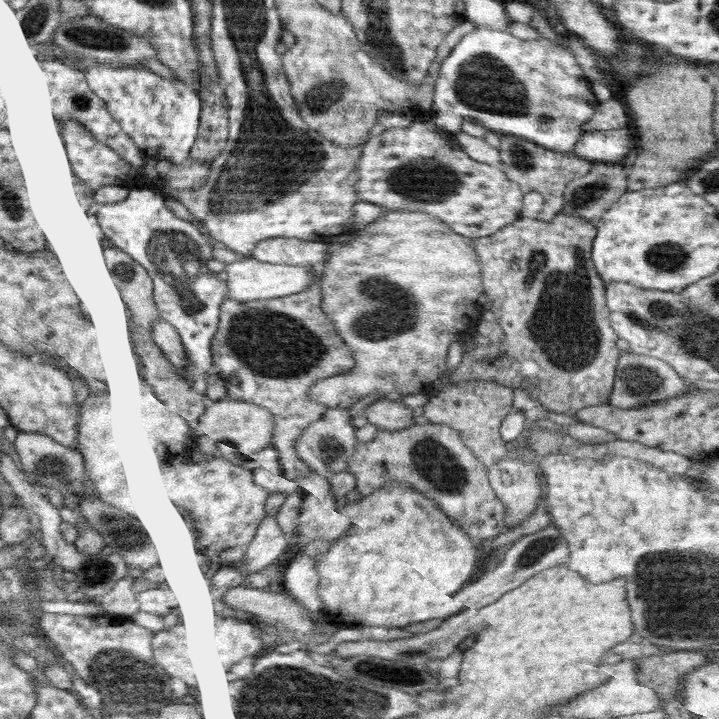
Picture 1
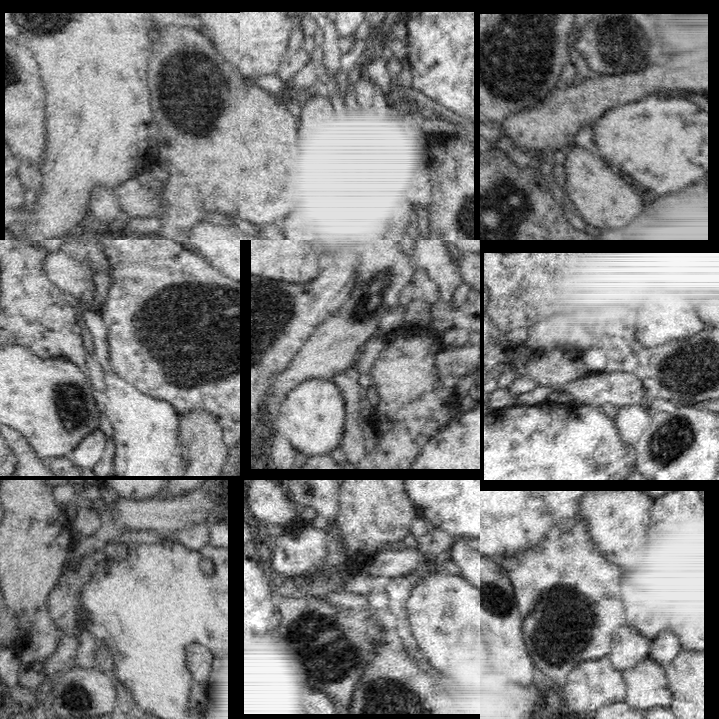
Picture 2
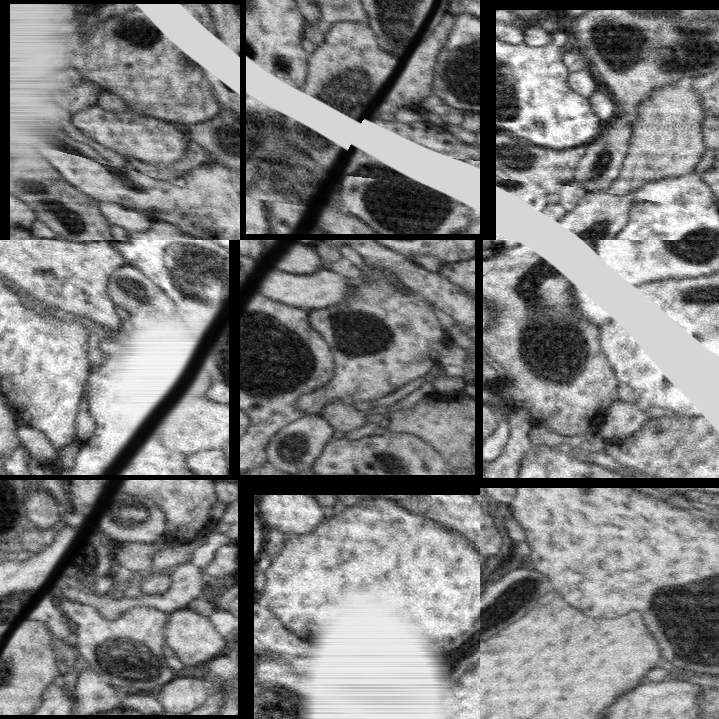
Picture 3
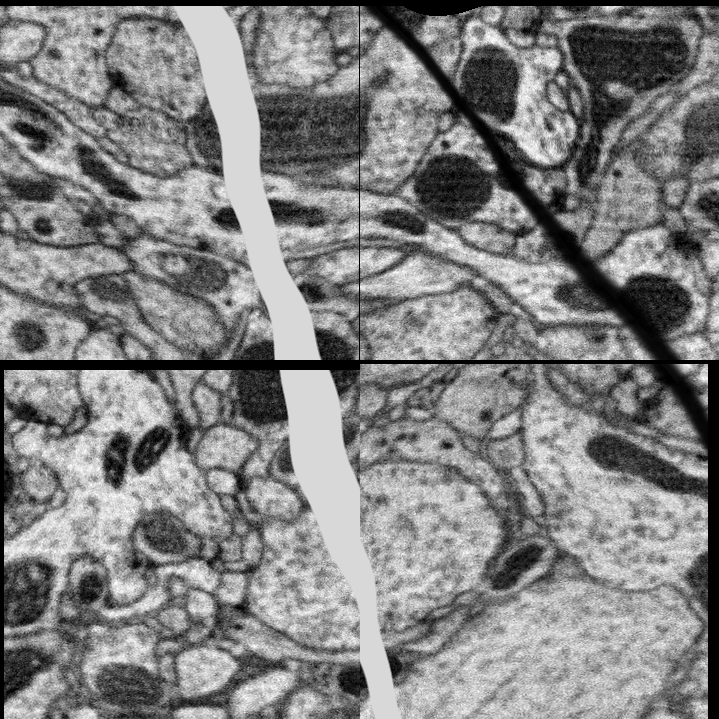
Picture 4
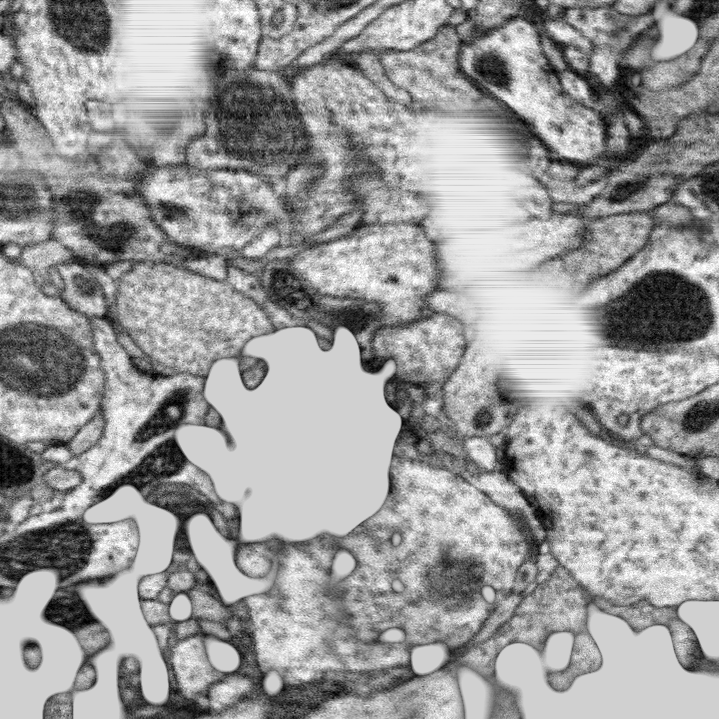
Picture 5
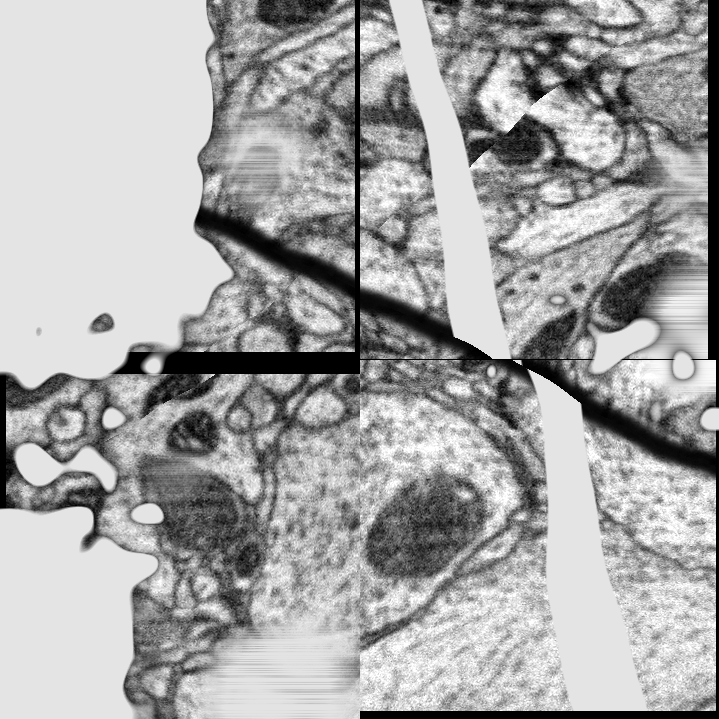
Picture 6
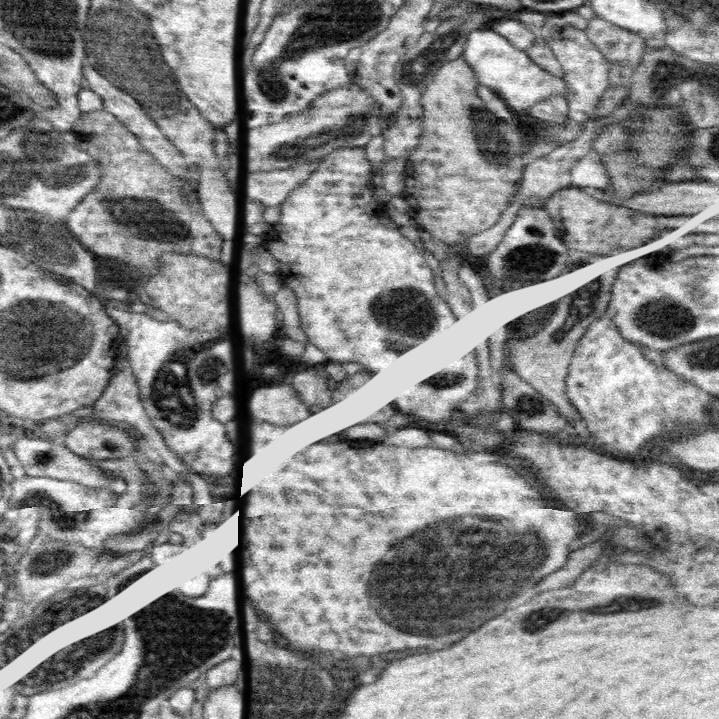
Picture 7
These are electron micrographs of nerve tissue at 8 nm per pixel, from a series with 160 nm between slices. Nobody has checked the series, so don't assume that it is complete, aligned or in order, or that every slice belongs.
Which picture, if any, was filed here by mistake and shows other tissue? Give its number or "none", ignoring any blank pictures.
2

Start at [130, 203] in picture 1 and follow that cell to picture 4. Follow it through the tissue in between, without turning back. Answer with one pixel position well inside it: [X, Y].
[233, 290]

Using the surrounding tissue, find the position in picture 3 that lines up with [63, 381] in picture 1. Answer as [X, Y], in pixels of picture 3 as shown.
[79, 366]

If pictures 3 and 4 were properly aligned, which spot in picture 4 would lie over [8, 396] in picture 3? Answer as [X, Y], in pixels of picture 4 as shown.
[11, 389]

